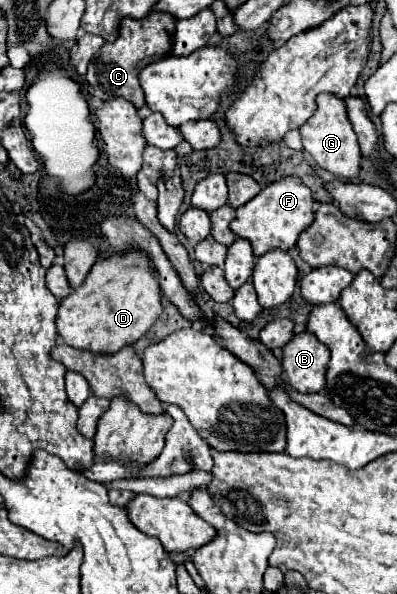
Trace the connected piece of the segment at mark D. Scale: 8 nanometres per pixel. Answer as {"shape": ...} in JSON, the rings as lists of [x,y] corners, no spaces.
{"shape":[[[69,241],[65,245],[67,279],[71,287],[79,287],[59,305],[55,325],[67,345],[95,353],[117,353],[121,347],[133,345],[143,337],[159,319],[163,313],[163,293],[157,271],[145,251],[127,249],[101,261],[97,257],[99,251],[89,241]]]}

